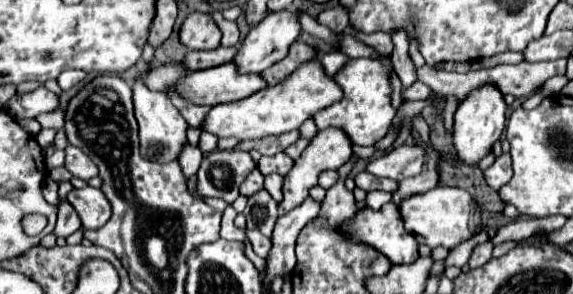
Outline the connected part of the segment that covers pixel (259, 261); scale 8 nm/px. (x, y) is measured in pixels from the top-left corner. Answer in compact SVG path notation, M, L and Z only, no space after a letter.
M245 240L245 252L248 258L253 262L253 264L256 266L258 271L260 272L260 277L264 278L265 269L266 269L266 262L264 259L257 256L248 240Z

